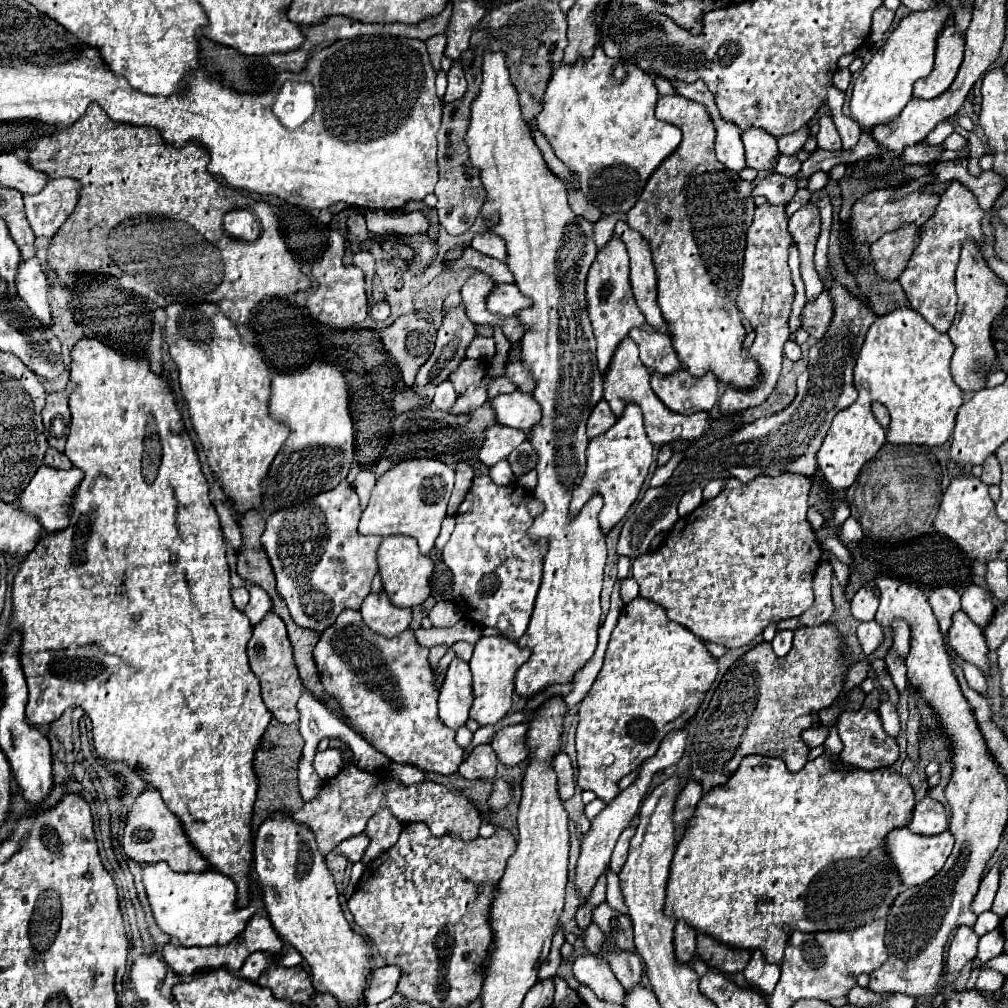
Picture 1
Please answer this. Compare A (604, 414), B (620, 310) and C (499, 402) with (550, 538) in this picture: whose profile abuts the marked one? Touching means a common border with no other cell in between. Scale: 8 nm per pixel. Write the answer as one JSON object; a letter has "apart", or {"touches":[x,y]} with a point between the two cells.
{"A":{"touches":[588,418]},"B":{"touches":[589,317]},"C":{"touches":[540,411]}}

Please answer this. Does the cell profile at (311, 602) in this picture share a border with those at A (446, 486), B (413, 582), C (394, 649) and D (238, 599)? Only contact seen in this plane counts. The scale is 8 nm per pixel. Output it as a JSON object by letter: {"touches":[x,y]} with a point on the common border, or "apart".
{"A":{"touches":[365,534]},"B":{"touches":[375,555]},"C":{"touches":[339,614]},"D":"apart"}

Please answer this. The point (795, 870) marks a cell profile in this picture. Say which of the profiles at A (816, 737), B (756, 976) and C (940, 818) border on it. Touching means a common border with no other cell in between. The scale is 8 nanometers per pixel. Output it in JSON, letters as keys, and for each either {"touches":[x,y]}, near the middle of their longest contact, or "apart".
{"A":{"touches":[827,736]},"B":{"touches":[765,957]},"C":{"touches":[911,814]}}

